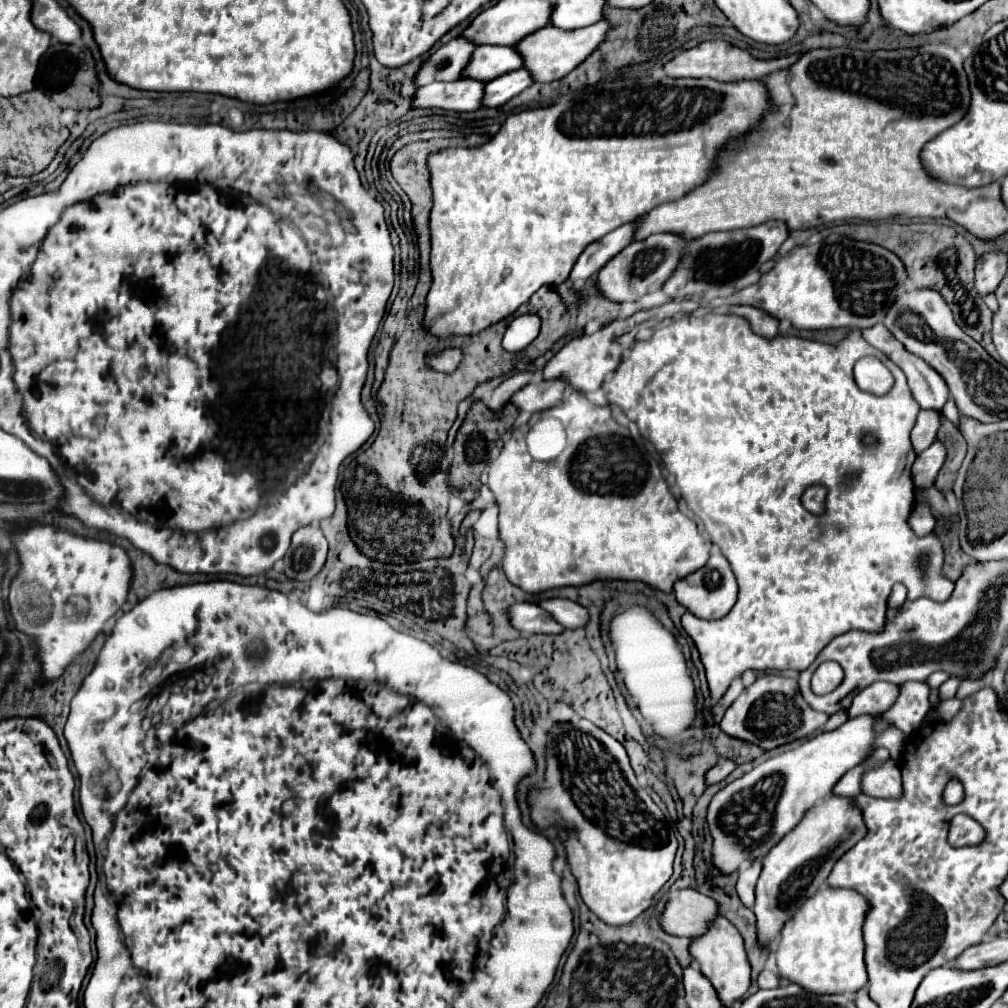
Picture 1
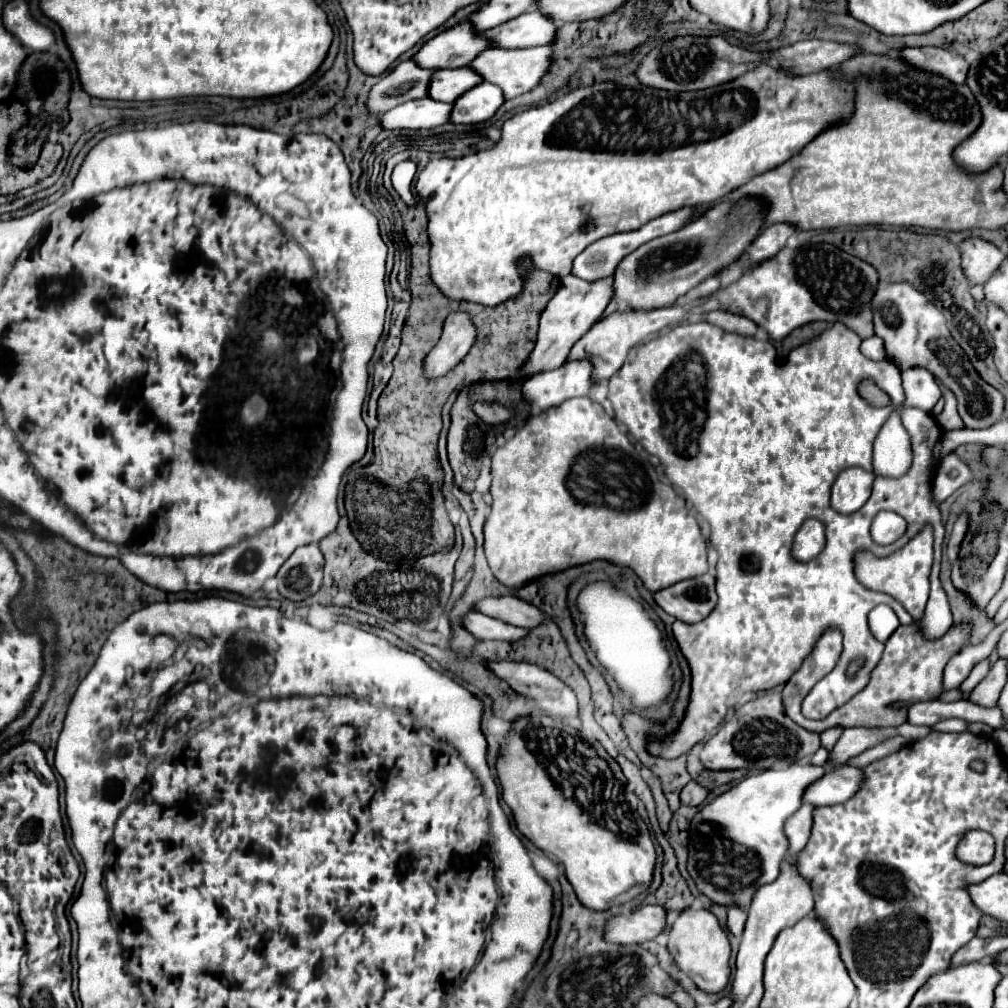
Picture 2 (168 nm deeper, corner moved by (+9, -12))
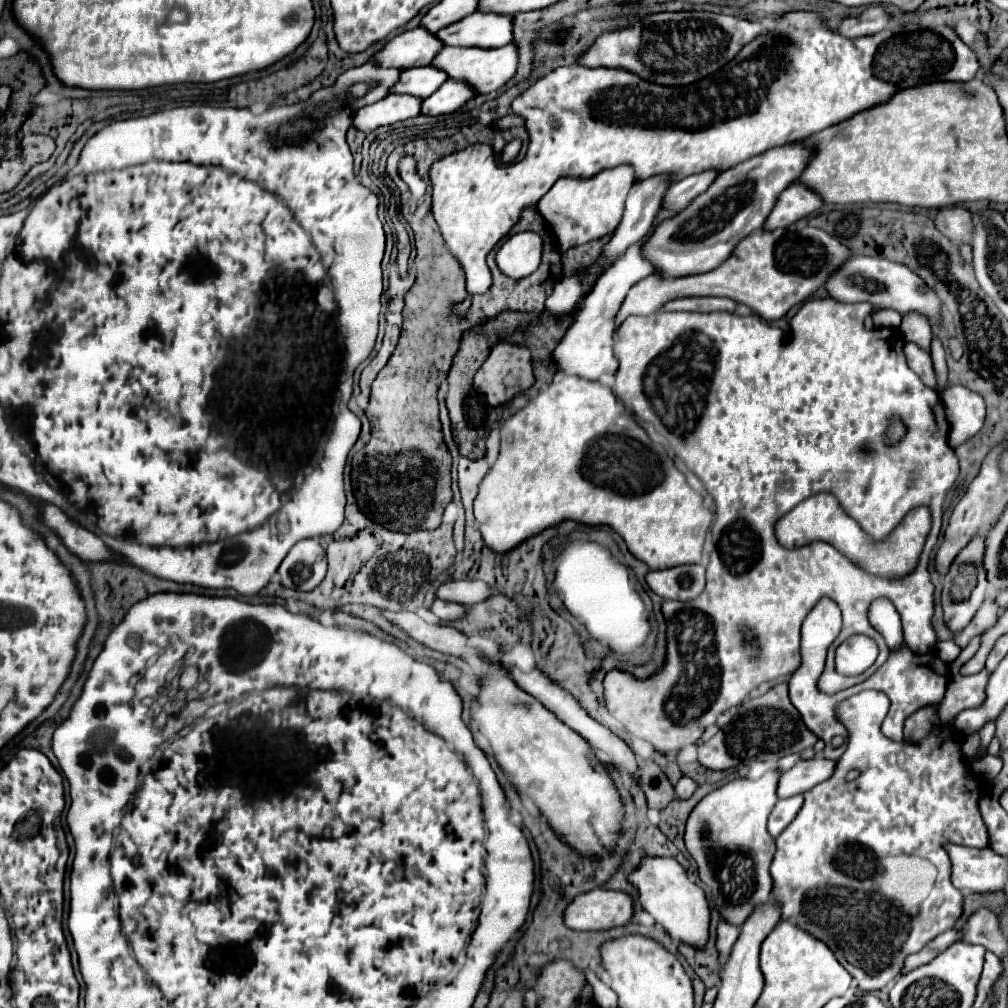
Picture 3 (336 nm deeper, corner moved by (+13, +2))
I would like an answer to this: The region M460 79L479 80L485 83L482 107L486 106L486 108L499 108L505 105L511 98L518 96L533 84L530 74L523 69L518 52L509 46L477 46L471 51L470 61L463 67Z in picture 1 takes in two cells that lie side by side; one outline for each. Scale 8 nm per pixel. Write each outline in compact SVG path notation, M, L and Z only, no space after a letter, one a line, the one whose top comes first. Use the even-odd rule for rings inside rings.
M482 45L471 51L470 61L463 67L460 79L485 83L520 68L523 63L513 47Z
M520 68L485 82L482 107L499 108L533 84L527 70Z

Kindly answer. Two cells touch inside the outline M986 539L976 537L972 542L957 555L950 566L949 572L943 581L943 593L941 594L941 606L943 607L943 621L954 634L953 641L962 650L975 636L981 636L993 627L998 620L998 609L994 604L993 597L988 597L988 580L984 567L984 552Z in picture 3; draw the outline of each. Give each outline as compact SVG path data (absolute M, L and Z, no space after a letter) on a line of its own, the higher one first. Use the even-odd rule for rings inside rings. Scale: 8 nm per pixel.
M984 537L973 539L957 555L945 577L942 577L943 593L940 602L943 607L943 621L954 635L961 633L974 620L975 613L979 611L984 599L988 597L988 594L985 594L985 590L987 592L989 590L984 567L985 543Z
M993 597L984 599L983 605L975 613L974 620L971 621L961 633L952 638L955 644L962 650L971 642L975 636L981 636L984 632L993 627L998 620L998 609L994 604Z

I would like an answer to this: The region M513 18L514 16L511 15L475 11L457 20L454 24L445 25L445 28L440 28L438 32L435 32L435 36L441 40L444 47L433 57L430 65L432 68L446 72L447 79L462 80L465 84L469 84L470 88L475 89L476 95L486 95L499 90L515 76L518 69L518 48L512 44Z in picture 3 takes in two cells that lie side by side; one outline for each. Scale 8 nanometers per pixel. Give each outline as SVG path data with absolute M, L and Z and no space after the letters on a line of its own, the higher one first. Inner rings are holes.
M475 11L461 20L457 20L454 24L445 25L445 28L440 28L438 32L435 32L435 36L438 40L441 40L444 47L499 48L512 43L513 18L514 16L511 15Z
M512 43L493 49L446 46L433 57L430 65L446 72L447 79L462 80L469 84L470 88L475 89L476 95L486 95L499 90L515 76L518 69L517 49Z

